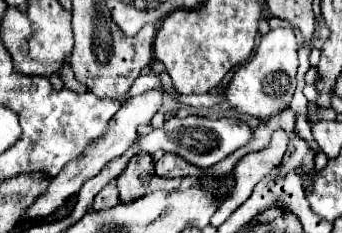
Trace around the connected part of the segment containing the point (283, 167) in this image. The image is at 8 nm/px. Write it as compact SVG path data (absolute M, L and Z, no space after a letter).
M293 131L289 135L287 151L279 163L279 177L299 171L309 173L313 169L313 157L315 157L315 149L307 143L307 139L299 135L299 131Z

